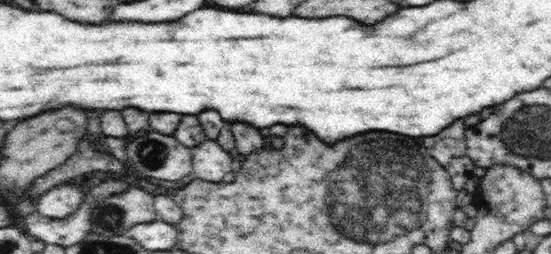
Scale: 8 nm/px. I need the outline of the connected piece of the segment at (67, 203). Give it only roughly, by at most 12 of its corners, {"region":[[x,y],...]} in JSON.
{"region":[[82,183],[52,187],[37,200],[48,218],[72,214],[84,198]]}

